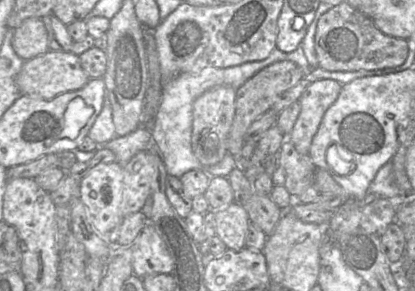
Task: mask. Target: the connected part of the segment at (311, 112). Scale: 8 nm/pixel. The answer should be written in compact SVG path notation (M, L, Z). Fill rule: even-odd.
M333 79L312 80L299 98L301 112L287 136L299 153L309 153L323 116L338 98L342 87L341 83Z

